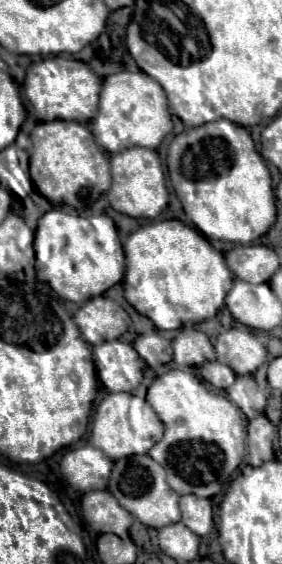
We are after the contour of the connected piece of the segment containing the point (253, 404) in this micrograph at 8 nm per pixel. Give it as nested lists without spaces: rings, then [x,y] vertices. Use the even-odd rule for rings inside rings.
[[[238,377],[238,383],[236,387],[232,387],[228,391],[228,397],[240,405],[240,409],[246,413],[248,419],[256,417],[262,413],[264,409],[264,401],[260,401],[260,393],[256,393],[256,387],[254,387],[254,379],[252,377]]]

